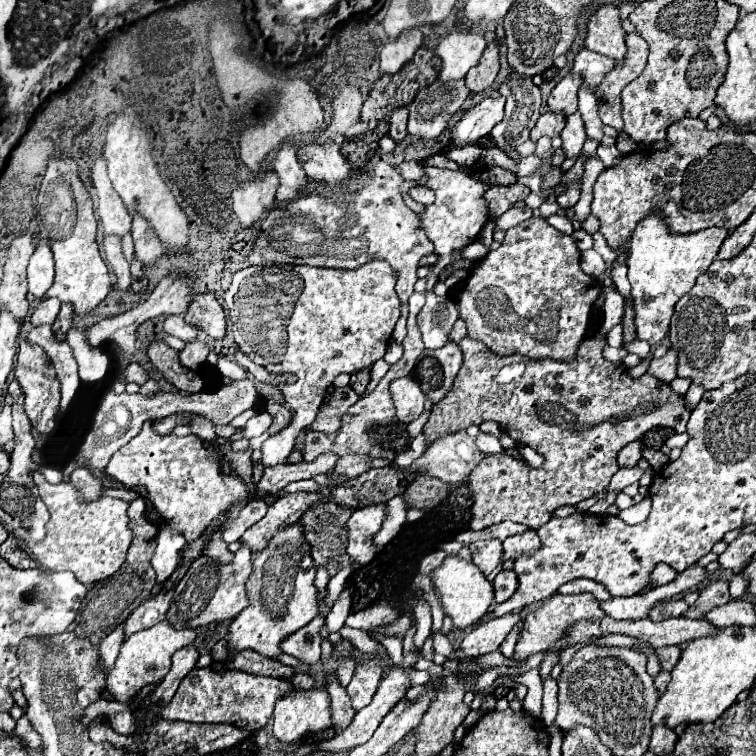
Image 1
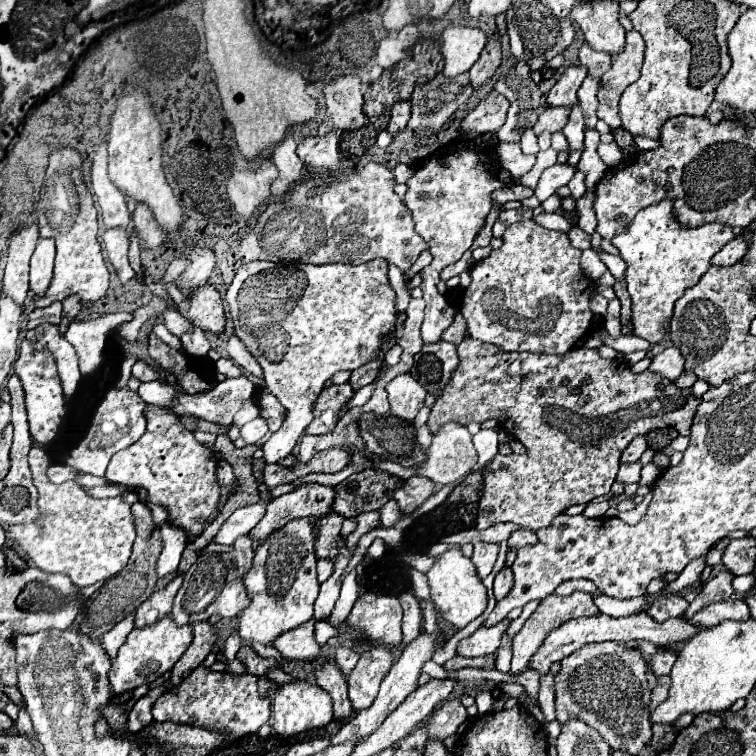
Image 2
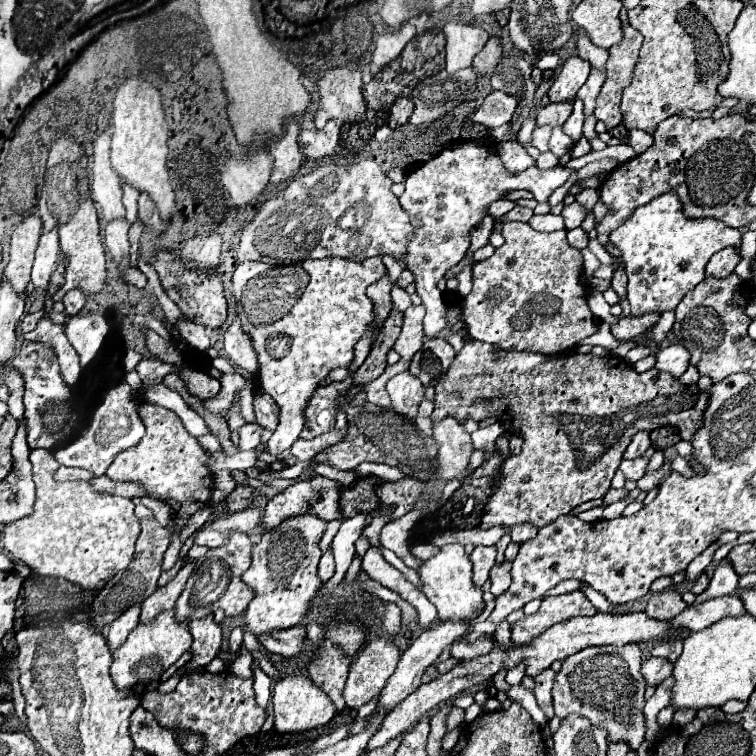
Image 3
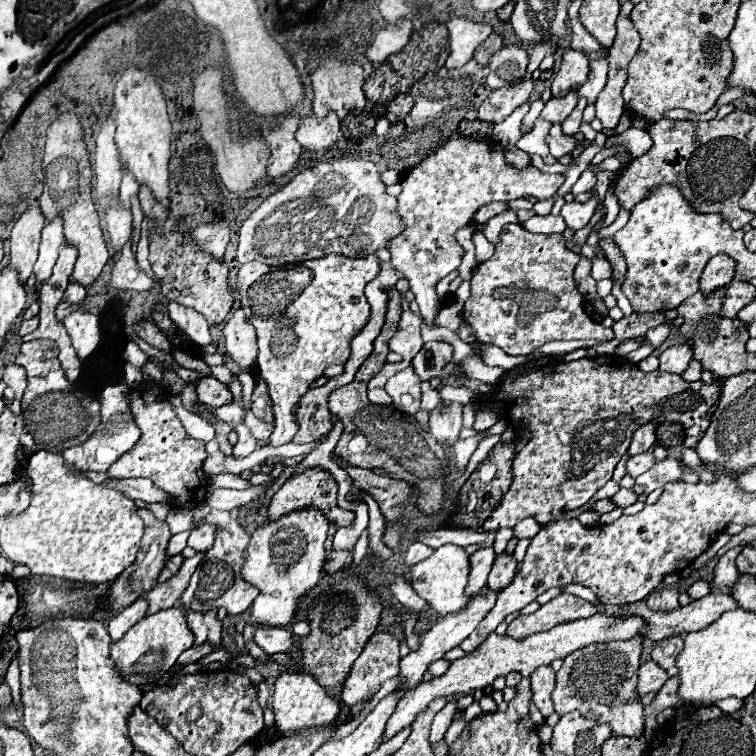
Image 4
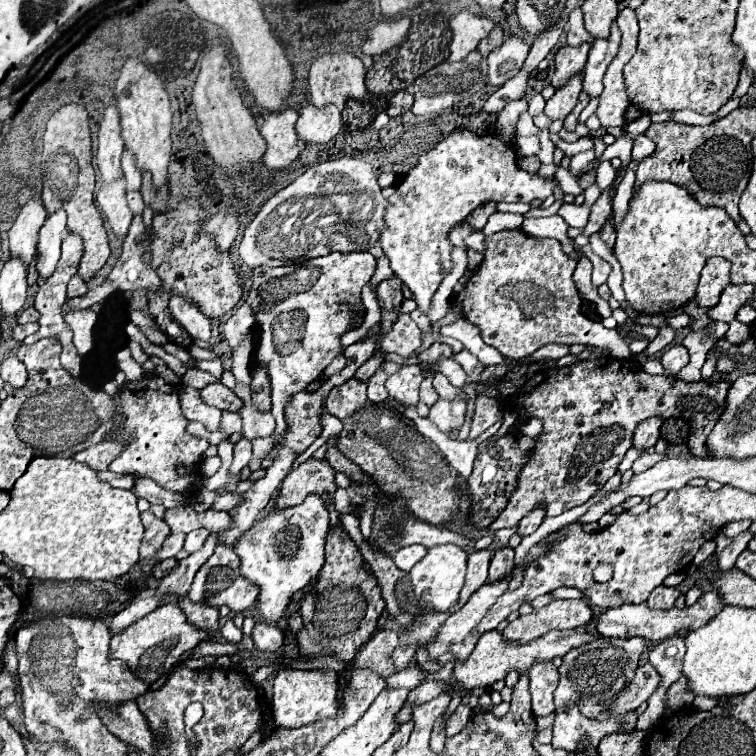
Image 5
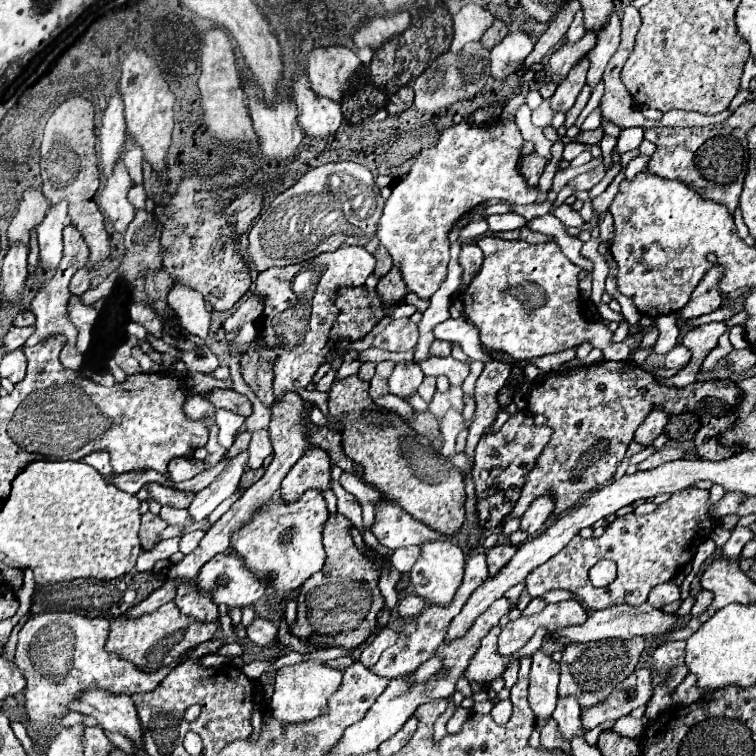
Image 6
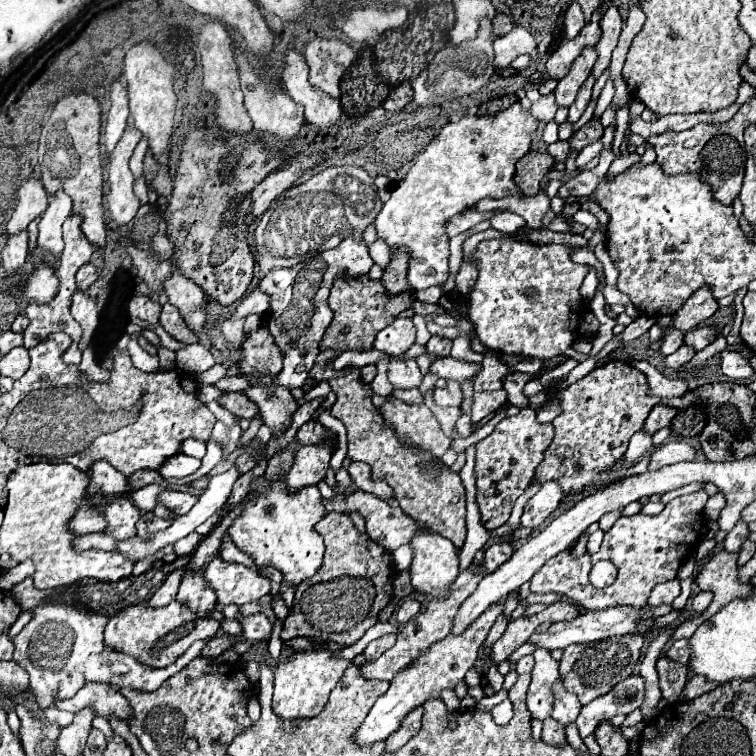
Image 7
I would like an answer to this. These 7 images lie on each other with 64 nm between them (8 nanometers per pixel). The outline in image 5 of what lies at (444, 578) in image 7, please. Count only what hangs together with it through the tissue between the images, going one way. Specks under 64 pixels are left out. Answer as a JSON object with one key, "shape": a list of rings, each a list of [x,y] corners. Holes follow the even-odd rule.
{"shape":[[[444,544],[444,546],[434,546],[428,550],[424,560],[420,560],[412,570],[410,570],[410,580],[414,586],[414,596],[428,602],[436,612],[446,612],[454,606],[458,606],[458,596],[464,586],[466,578],[466,550],[454,544]]]}

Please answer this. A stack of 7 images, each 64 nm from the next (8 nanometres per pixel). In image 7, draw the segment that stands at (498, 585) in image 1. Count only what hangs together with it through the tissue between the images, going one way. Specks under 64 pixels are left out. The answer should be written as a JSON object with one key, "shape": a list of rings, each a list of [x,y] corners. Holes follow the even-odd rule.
{"shape":[[[494,542],[492,546],[488,546],[486,554],[484,554],[484,566],[488,572],[494,572],[500,564],[504,564],[510,556],[512,556],[512,546],[506,542]]]}

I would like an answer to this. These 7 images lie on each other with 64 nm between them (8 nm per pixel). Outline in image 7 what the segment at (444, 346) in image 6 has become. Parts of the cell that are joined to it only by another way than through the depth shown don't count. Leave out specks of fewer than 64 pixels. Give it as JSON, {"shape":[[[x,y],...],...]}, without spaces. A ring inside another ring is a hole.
{"shape":[[[432,336],[426,344],[426,350],[434,356],[450,356],[450,340],[440,338],[440,336]]]}

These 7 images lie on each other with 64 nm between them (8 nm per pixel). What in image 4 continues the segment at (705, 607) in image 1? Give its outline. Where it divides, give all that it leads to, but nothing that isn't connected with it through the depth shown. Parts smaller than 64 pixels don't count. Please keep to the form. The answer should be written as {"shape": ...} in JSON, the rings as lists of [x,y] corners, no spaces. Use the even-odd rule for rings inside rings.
{"shape":[[[742,546],[734,548],[734,550],[728,550],[716,564],[716,570],[714,570],[714,582],[712,582],[712,590],[730,590],[736,586],[738,582],[738,570],[736,570],[736,556],[738,552],[742,550]]]}

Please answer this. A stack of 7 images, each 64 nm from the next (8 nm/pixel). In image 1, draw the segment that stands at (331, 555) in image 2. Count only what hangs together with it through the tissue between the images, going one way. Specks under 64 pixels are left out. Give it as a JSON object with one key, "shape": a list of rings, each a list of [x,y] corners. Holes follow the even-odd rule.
{"shape":[[[324,500],[308,508],[308,512],[304,512],[304,516],[298,520],[298,524],[304,526],[304,538],[310,544],[310,556],[314,560],[314,566],[326,568],[330,576],[336,576],[346,566],[354,566],[354,560],[346,552],[346,522],[350,514],[352,508],[338,508],[336,504],[332,504],[332,500]]]}

